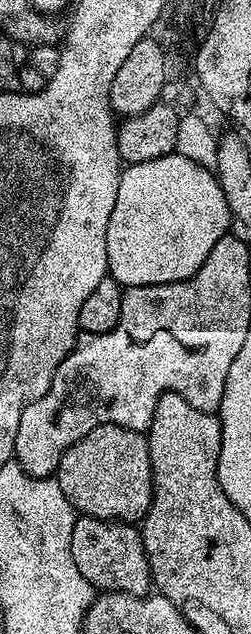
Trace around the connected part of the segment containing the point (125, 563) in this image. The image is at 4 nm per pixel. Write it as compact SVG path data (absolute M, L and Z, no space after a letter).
M83 515L74 520L70 548L76 569L80 569L90 586L99 592L123 591L129 595L141 596L151 594L150 562L144 549L141 530L137 526Z

